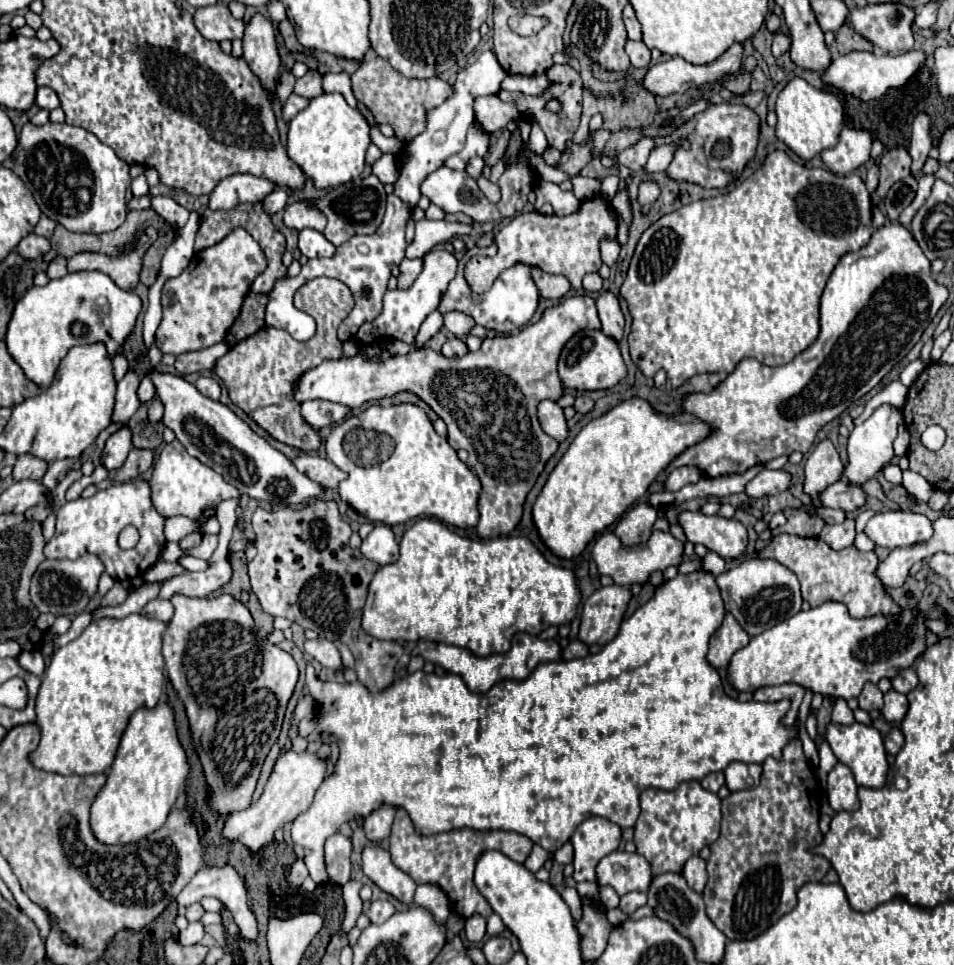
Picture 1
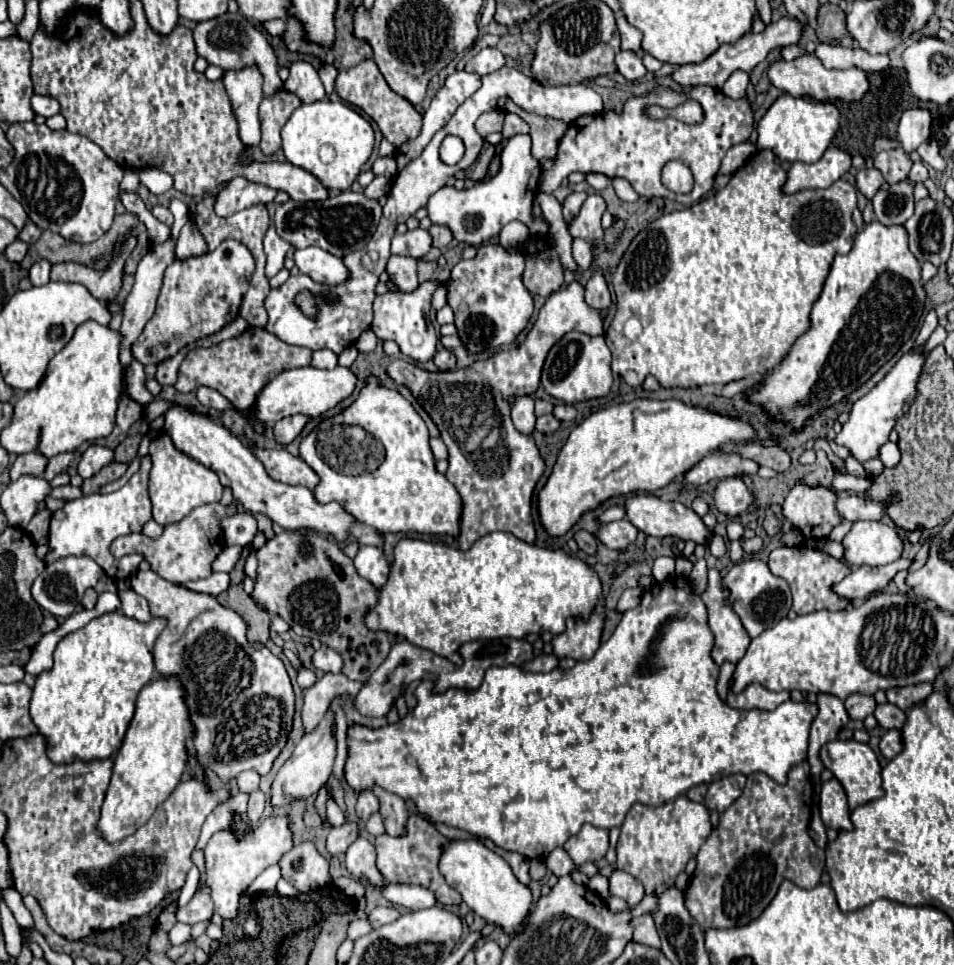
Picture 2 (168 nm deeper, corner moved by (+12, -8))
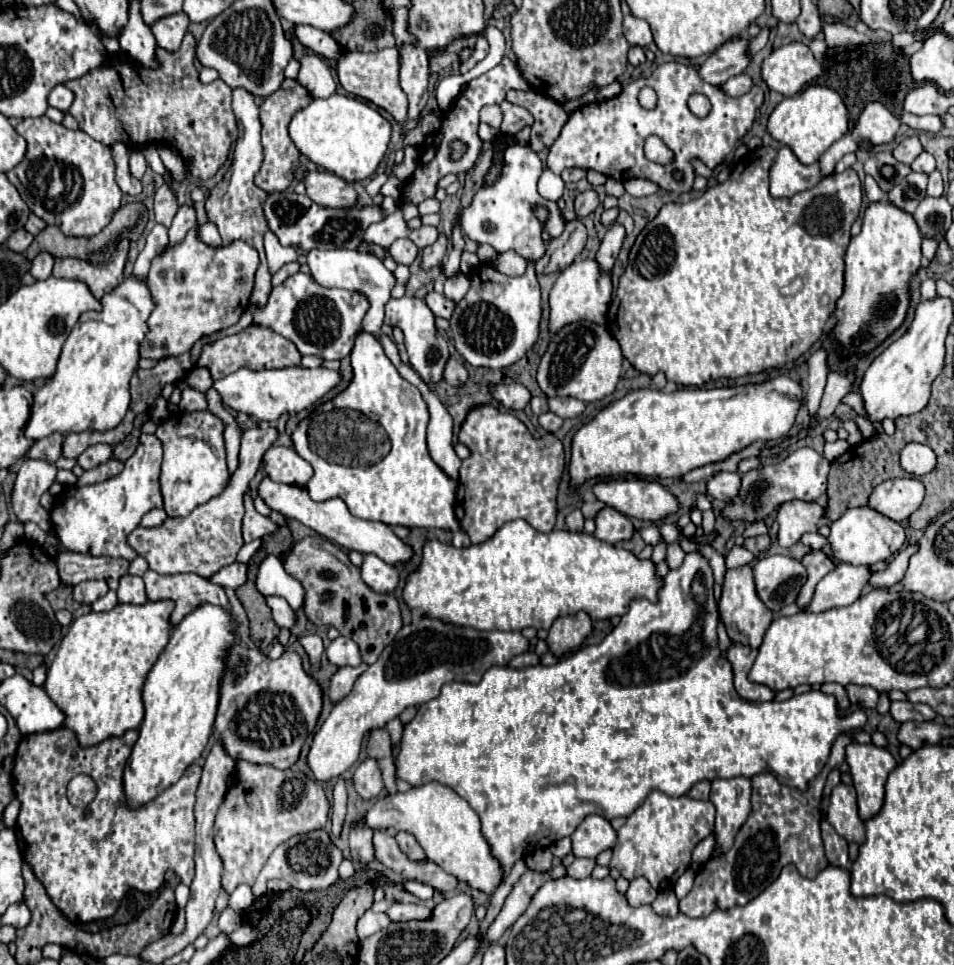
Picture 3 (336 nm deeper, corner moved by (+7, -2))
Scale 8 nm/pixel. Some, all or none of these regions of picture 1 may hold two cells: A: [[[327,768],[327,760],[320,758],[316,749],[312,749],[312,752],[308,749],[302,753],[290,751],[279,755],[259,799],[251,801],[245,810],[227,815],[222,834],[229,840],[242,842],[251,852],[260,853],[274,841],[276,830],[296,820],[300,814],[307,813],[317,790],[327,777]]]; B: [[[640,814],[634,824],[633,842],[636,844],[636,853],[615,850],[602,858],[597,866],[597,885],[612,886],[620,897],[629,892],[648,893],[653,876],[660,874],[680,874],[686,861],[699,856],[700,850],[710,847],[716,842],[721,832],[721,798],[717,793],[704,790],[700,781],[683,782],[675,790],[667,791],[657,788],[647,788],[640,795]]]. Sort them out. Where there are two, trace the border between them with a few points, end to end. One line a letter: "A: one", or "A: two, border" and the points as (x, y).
A: one
B: two, border (636, 853), (639, 853), (647, 861), (653, 875)

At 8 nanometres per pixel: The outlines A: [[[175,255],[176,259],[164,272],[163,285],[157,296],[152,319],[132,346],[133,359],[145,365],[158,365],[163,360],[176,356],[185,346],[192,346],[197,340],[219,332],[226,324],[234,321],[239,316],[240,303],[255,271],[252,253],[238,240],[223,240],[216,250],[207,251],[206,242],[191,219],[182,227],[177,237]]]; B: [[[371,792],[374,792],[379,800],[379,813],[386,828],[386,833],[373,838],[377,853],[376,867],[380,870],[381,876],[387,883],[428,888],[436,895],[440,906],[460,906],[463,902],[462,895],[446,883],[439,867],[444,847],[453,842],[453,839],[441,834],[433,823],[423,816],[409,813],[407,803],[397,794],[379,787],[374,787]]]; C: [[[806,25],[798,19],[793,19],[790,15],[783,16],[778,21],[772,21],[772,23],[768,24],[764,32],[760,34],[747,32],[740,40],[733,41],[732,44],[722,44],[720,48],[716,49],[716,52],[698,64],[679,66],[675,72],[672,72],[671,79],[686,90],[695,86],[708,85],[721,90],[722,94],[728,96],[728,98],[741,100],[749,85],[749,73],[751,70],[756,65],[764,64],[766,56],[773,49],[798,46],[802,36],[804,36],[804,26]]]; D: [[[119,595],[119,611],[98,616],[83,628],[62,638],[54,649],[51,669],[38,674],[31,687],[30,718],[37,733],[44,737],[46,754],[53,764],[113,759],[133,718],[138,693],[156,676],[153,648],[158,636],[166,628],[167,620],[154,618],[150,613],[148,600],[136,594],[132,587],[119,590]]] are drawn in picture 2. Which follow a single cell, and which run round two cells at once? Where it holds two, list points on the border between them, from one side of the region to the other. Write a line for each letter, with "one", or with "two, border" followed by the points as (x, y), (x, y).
A: two, border (206, 251), (199, 255), (176, 259)
B: two, border (409, 813), (401, 834), (390, 835), (386, 833)
C: two, border (748, 73), (743, 69), (736, 69), (725, 80), (721, 89)
D: two, border (119, 611), (121, 610), (129, 617), (142, 622), (147, 621), (152, 616)

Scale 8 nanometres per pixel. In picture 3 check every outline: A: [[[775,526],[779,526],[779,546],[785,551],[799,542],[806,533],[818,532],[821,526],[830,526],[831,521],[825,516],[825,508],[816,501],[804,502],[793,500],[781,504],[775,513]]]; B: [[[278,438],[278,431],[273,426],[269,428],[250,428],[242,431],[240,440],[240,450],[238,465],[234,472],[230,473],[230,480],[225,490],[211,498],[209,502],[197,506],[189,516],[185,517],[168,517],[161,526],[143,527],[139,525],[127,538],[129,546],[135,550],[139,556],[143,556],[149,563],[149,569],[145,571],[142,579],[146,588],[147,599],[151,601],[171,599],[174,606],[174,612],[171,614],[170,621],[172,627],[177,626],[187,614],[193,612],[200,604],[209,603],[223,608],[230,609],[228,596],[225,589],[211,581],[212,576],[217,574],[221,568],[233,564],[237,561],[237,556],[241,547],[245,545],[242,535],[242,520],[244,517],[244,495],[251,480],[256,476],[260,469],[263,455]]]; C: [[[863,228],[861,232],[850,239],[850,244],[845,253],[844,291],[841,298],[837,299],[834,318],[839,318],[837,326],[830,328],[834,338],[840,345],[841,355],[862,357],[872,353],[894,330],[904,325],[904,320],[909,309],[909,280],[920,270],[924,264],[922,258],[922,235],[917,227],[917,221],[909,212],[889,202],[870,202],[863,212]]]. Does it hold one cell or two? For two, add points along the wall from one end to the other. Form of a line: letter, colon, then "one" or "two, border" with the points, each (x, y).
A: one
B: two, border (149, 569), (153, 569), (163, 575), (192, 572), (210, 579)
C: one

